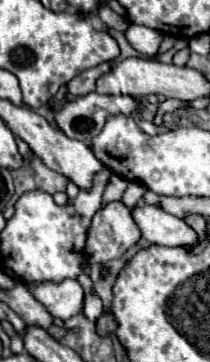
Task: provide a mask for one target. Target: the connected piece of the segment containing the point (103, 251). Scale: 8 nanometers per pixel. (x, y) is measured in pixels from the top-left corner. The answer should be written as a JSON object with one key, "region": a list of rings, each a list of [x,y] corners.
{"region":[[[109,203],[95,213],[87,239],[87,255],[91,263],[121,259],[137,241],[141,231],[131,217],[131,211],[121,203]]]}

